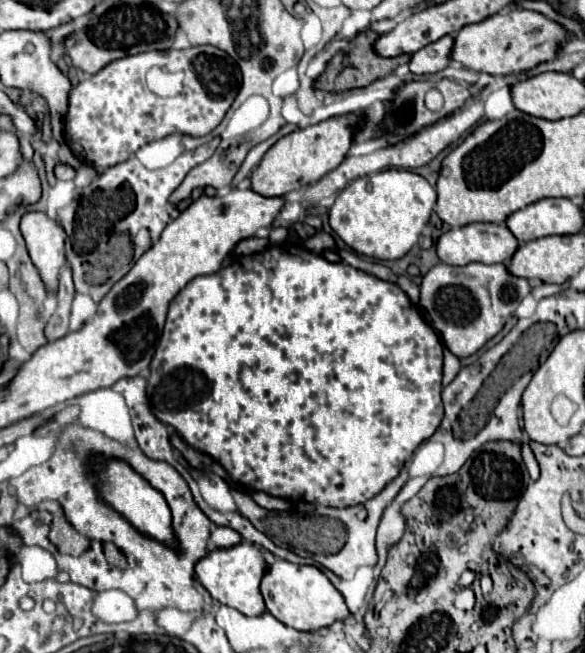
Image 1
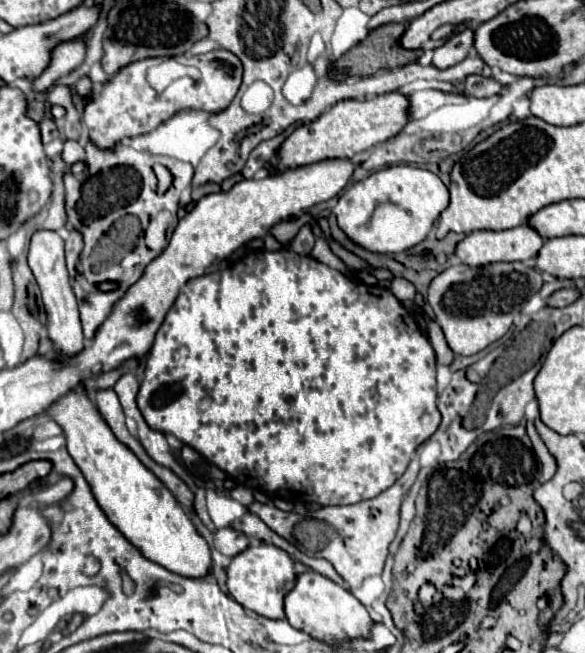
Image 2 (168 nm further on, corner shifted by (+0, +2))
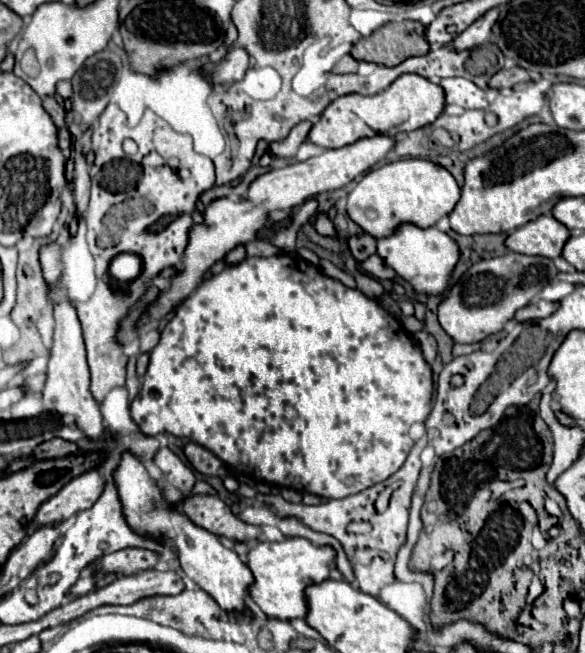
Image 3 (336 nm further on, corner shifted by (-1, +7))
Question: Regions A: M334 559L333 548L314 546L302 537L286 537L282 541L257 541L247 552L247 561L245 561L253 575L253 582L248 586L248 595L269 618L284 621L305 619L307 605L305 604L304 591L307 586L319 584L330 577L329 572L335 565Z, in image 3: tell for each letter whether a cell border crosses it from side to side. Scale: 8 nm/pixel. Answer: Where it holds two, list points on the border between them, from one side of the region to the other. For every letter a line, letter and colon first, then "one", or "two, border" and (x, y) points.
A: one

